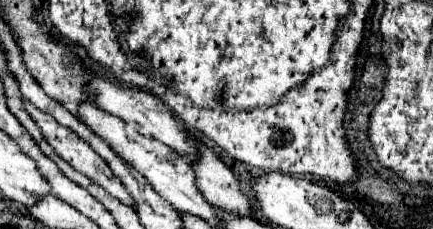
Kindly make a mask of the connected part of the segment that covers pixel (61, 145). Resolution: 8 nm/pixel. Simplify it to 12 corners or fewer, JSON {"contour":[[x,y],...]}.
{"contour":[[24,103],[54,151],[124,205],[132,195],[110,167],[52,115]]}

